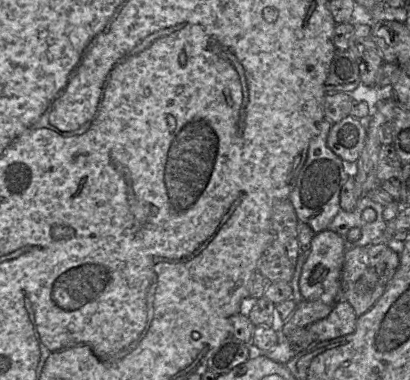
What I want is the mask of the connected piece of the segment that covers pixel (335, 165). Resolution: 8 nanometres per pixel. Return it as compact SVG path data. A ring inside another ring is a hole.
M328 120L321 122L319 133L309 144L306 161L289 195L298 220L309 225L315 234L327 229L332 219L341 210L340 191L349 178L349 165L352 165L341 160L328 147L327 137L331 125Z

